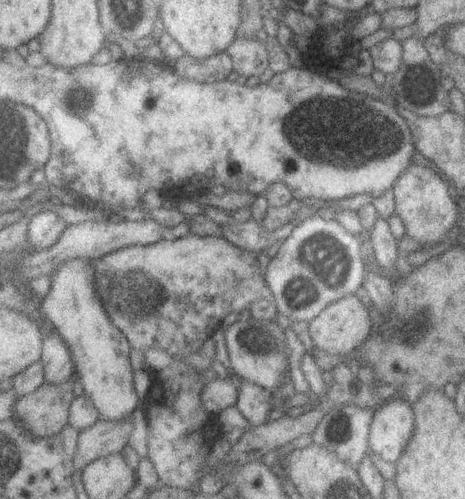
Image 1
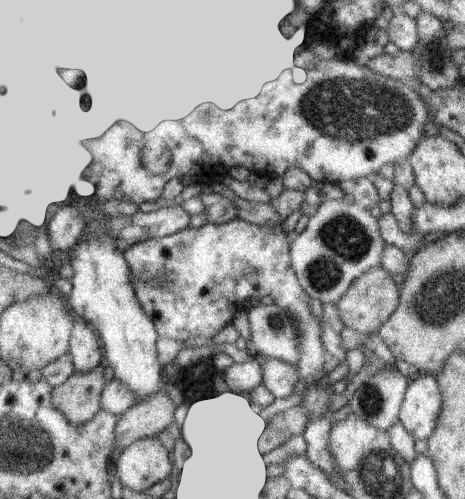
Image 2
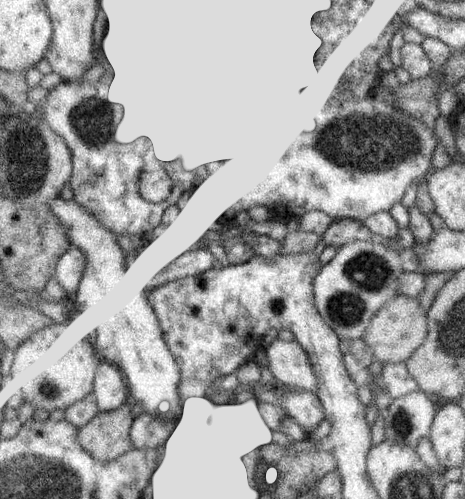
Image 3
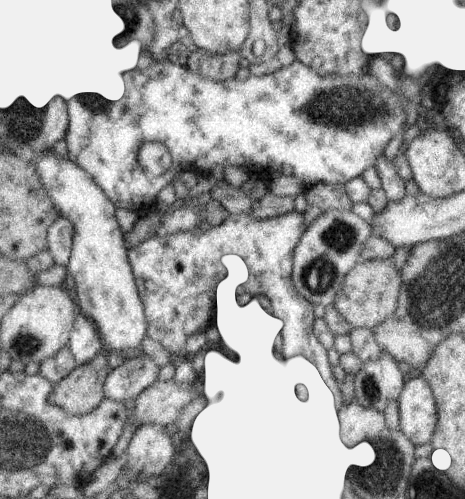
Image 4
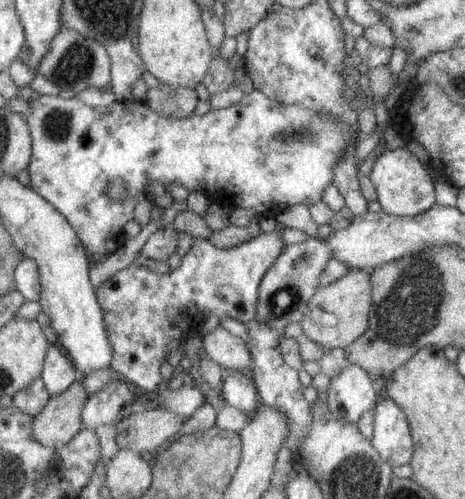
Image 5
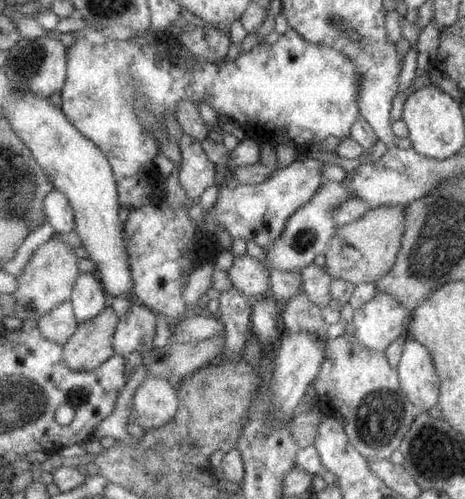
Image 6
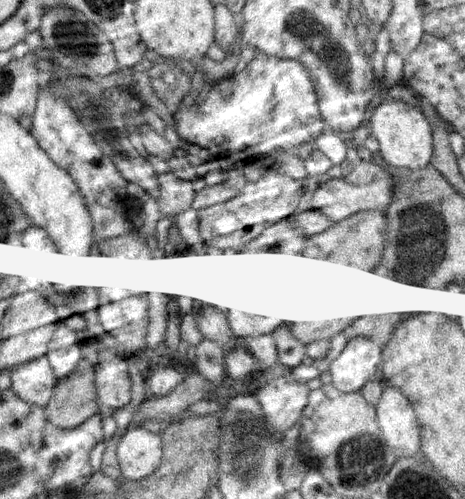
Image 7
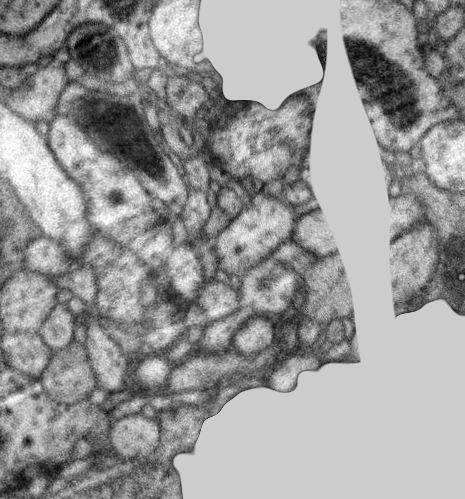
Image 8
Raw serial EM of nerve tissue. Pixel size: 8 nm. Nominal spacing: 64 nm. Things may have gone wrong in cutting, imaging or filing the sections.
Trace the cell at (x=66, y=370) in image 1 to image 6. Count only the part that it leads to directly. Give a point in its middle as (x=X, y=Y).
(x=89, y=300)

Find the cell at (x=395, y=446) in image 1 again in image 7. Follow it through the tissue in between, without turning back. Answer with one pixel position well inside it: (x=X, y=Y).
(x=394, y=417)

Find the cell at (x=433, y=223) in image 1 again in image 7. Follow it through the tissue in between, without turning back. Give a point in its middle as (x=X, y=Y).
(x=404, y=135)

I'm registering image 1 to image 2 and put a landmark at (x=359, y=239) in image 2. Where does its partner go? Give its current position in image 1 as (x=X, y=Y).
(x=335, y=261)

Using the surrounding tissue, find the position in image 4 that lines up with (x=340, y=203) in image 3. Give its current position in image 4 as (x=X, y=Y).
(x=318, y=166)

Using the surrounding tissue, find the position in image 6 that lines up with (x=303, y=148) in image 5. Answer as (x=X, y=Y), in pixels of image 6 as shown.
(x=338, y=84)

